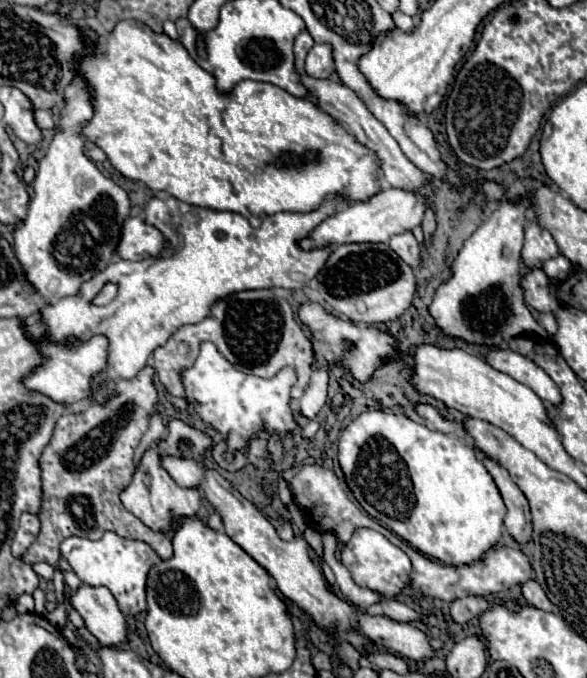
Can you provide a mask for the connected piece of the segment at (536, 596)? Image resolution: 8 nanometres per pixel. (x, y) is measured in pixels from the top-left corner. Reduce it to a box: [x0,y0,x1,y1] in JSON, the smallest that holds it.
[521,579,553,611]

